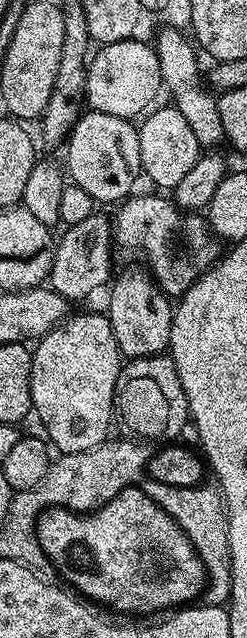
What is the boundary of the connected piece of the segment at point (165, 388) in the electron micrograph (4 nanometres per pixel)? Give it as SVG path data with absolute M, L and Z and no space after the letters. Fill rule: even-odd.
M153 354L147 358L131 358L123 365L116 380L116 392L114 393L114 405L117 417L131 430L131 435L139 439L166 438L162 440L174 440L182 429L188 426L188 407L184 388L180 384L180 376L176 372L176 364L166 354Z

